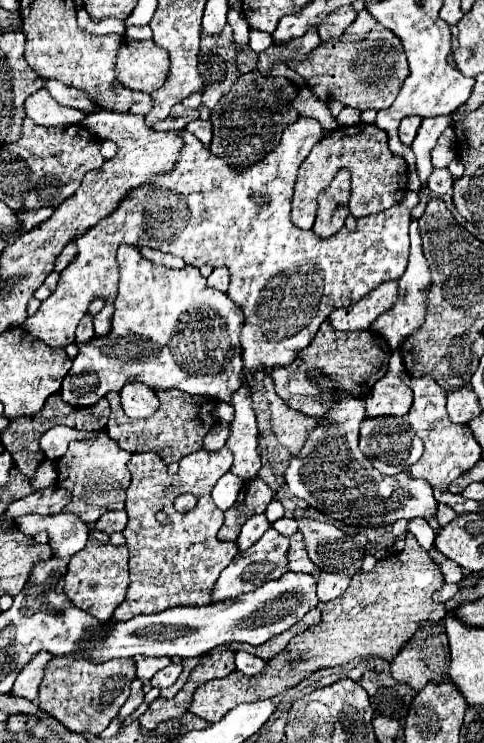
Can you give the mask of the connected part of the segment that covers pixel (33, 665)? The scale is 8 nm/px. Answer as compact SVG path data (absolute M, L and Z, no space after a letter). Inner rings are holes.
M40 652L38 656L34 656L34 660L18 674L16 684L12 688L12 696L20 696L26 700L36 700L38 698L38 688L44 676L44 668L52 658L48 656L48 652Z

